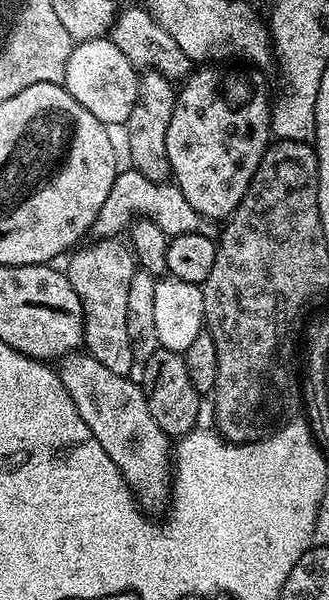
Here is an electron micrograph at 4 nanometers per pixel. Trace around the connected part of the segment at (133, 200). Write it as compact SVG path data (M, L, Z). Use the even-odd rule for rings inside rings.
M125 167L117 174L113 181L111 191L107 191L107 199L103 207L99 207L99 215L93 221L92 236L97 239L113 239L124 234L132 226L133 222L142 216L143 211L151 215L151 219L161 228L166 237L178 237L184 233L198 233L213 237L214 222L208 217L199 215L191 203L187 203L183 191L175 183L158 183L148 181L144 175L132 167ZM122 232L122 233L121 233Z

